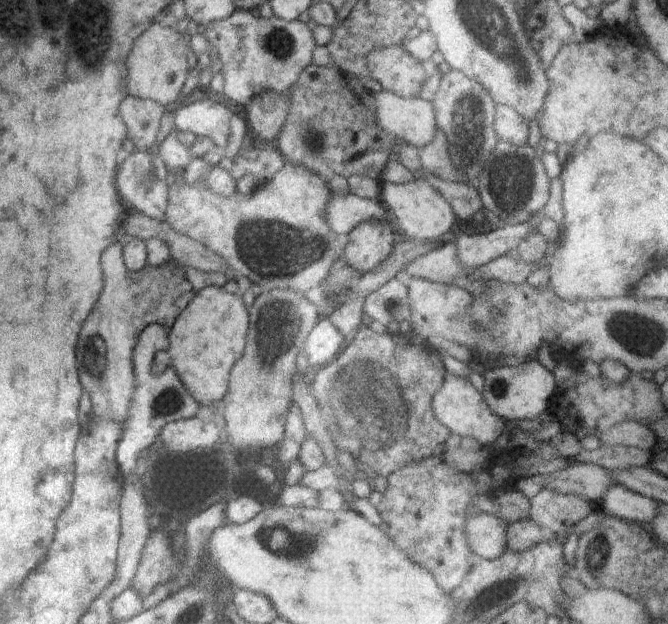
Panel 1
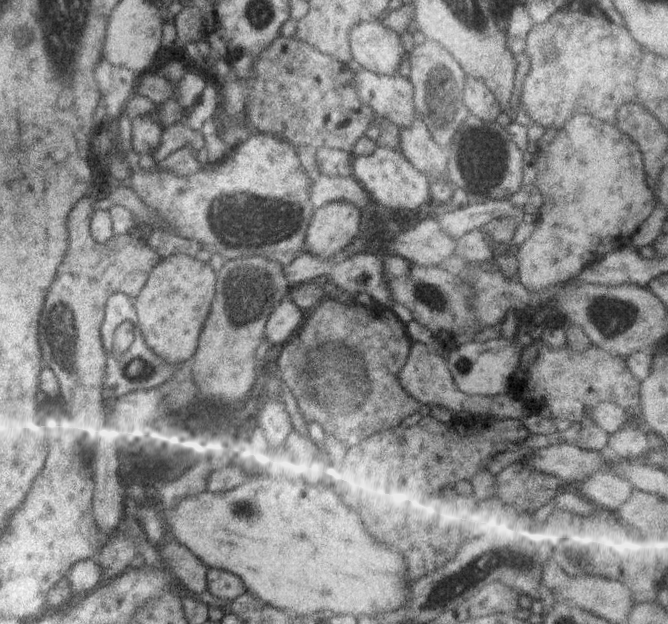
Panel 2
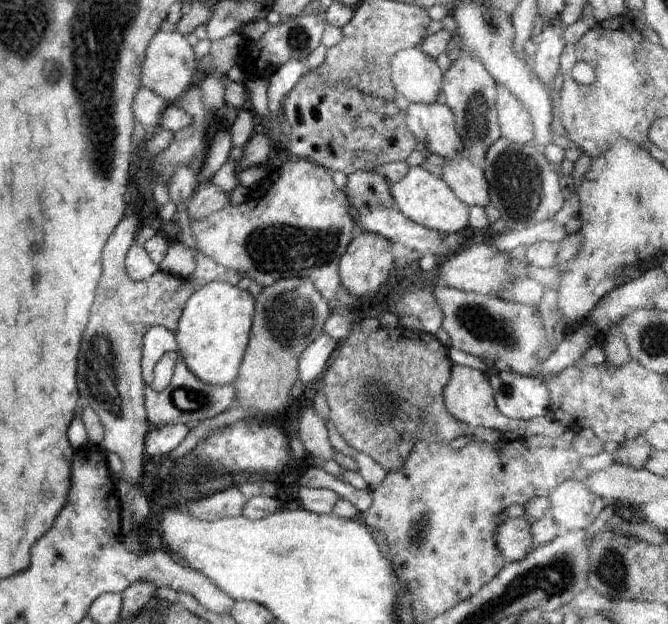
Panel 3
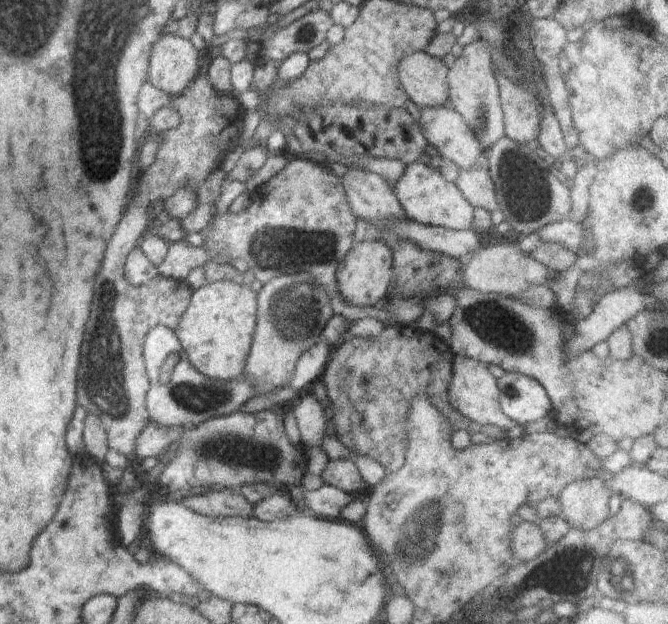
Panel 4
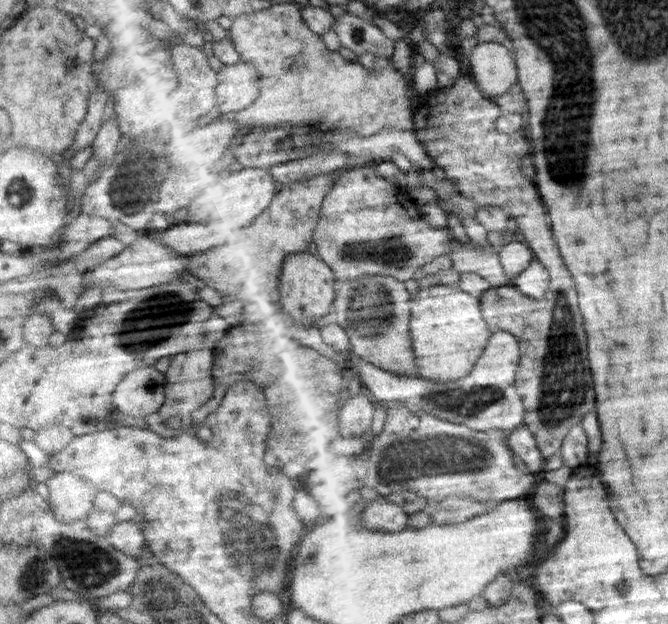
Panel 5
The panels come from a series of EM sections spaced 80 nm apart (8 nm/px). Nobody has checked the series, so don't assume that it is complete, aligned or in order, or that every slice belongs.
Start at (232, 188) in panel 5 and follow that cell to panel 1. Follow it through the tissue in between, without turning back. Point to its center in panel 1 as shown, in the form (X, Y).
(419, 211)

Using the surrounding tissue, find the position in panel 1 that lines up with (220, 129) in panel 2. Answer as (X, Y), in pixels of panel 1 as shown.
(252, 159)

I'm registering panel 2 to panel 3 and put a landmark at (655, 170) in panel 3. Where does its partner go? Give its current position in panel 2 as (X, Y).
(622, 150)

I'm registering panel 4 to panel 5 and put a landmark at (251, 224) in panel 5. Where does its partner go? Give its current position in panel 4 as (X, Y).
(416, 218)

